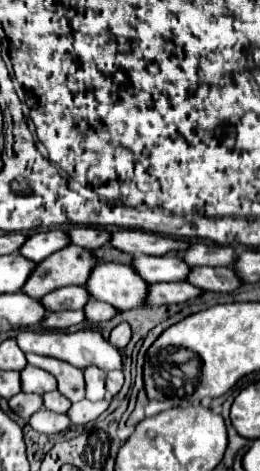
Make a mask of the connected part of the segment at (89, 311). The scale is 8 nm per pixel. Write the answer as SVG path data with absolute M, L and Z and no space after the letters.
M88 301L84 305L84 315L88 321L108 321L116 315L118 311L114 311L114 307L108 307L108 303L98 303L98 301Z

